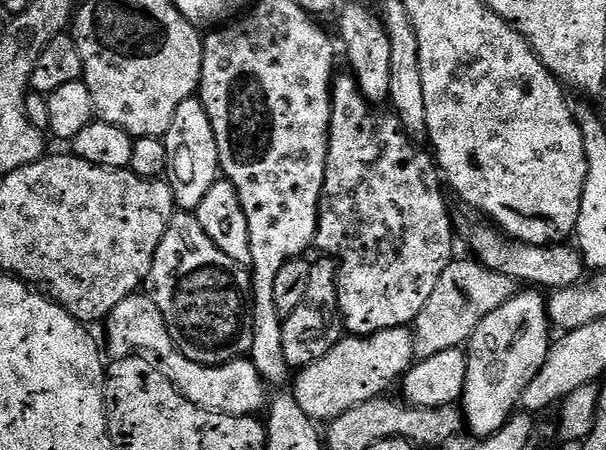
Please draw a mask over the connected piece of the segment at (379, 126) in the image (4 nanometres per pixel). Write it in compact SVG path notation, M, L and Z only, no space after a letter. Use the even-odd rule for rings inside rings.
M344 74L344 76L337 75L332 81L332 113L330 114L330 130L328 131L328 157L326 158L326 178L322 186L322 198L320 199L320 217L318 218L318 230L316 231L317 249L321 248L321 253L327 254L331 259L335 260L338 265L336 277L338 278L338 302L340 303L340 314L344 317L345 333L354 336L373 336L382 330L390 330L391 328L406 328L415 325L418 314L422 314L422 306L426 306L426 301L430 298L430 293L433 292L434 286L438 286L438 278L442 278L442 270L446 270L446 266L452 263L454 253L452 253L452 236L454 240L454 216L453 213L448 213L448 200L444 197L446 193L445 185L442 183L442 173L434 159L431 151L425 150L423 152L421 145L412 137L404 133L404 127L400 125L400 120L396 117L395 112L389 110L384 106L377 106L371 104L365 96L360 92L360 88L356 84L356 79L351 74Z

